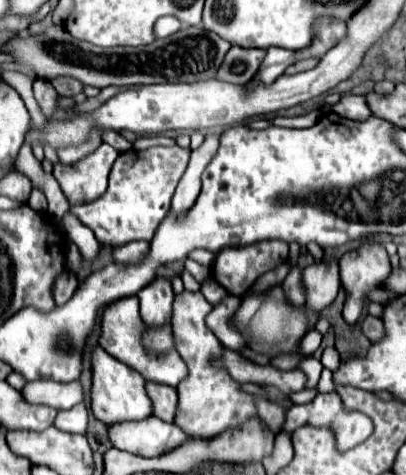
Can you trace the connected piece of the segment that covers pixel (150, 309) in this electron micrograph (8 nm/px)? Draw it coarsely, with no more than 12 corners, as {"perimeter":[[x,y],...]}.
{"perimeter":[[155,279],[137,293],[149,327],[173,319],[173,287]]}

